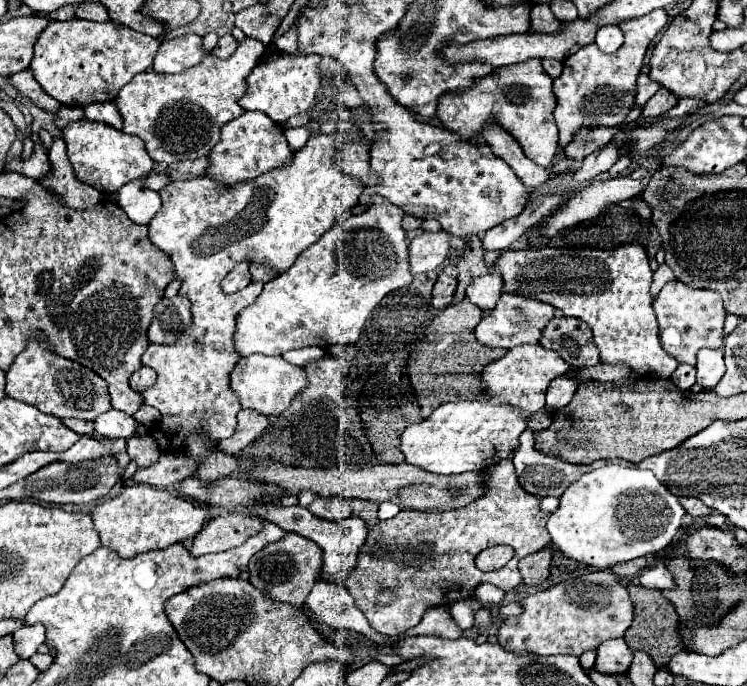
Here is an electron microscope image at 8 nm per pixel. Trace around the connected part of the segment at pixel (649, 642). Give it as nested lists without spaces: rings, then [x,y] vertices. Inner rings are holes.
[[[627,585],[629,597],[633,599],[633,607],[635,607],[635,617],[633,623],[629,627],[629,631],[625,631],[625,641],[629,643],[631,649],[641,649],[645,653],[651,655],[651,659],[655,661],[657,667],[667,665],[671,661],[673,655],[677,655],[683,645],[681,639],[677,639],[677,623],[679,623],[679,615],[673,607],[673,603],[669,603],[659,591],[653,589],[645,589],[643,585]],[[655,637],[655,639],[653,639]]]

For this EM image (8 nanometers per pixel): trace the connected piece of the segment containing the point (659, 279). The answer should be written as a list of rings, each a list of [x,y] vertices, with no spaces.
[[[663,263],[663,265],[659,265],[659,269],[653,273],[653,285],[651,285],[651,295],[655,297],[659,291],[661,291],[661,287],[667,283],[667,281],[673,281],[675,279],[675,275],[673,275],[673,271]]]

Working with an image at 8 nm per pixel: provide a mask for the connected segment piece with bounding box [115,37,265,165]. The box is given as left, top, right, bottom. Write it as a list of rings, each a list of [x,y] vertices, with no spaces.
[[[245,37],[229,59],[217,59],[211,53],[191,67],[175,75],[143,71],[133,77],[117,95],[115,105],[125,121],[123,131],[145,141],[145,149],[155,163],[171,165],[185,159],[207,157],[219,141],[219,131],[231,119],[243,115],[239,95],[247,87],[249,71],[259,63],[265,45],[259,39]]]

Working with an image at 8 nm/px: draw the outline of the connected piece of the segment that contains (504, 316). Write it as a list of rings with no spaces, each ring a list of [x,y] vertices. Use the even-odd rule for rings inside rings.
[[[503,293],[499,297],[497,305],[475,327],[475,337],[477,337],[479,343],[483,343],[487,347],[503,347],[503,349],[511,349],[511,347],[523,345],[523,343],[537,343],[545,323],[553,315],[555,315],[555,309],[551,305],[547,305],[547,303],[541,303],[541,301],[535,301],[535,299],[525,299],[525,297],[519,297],[519,295]]]

